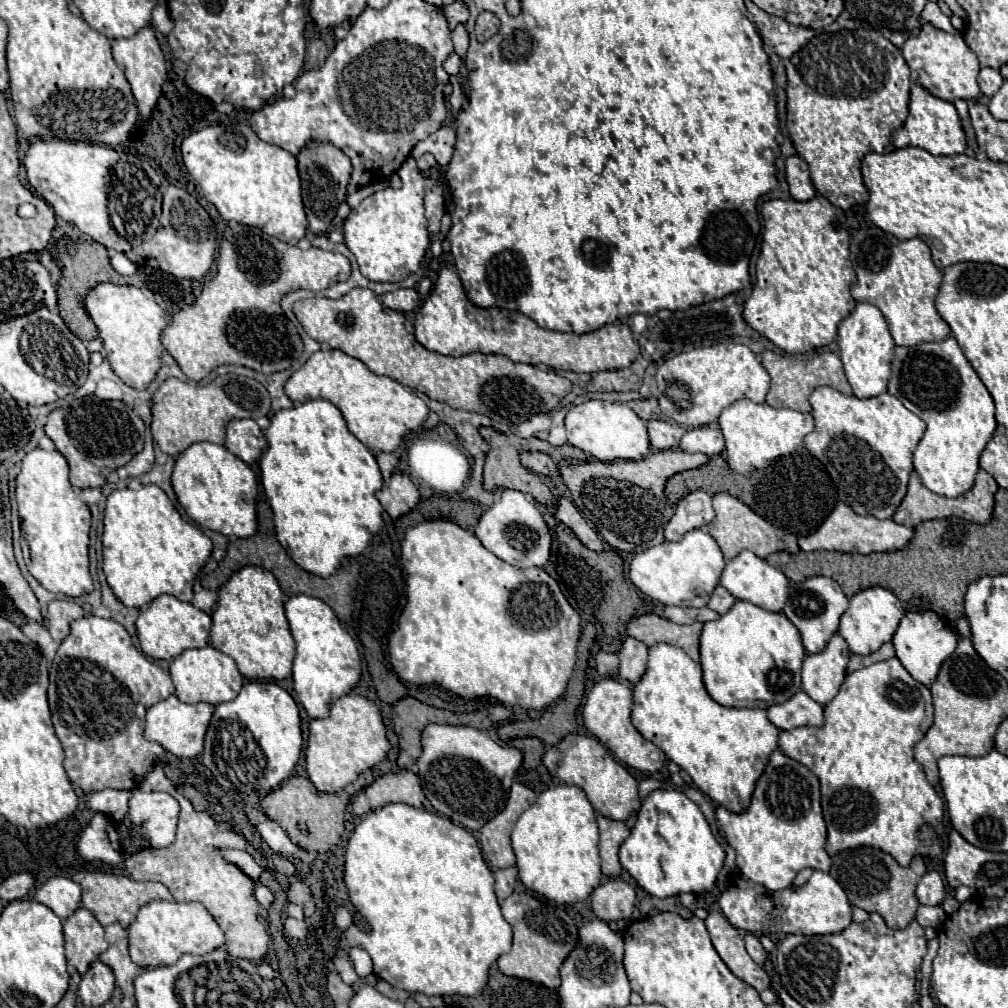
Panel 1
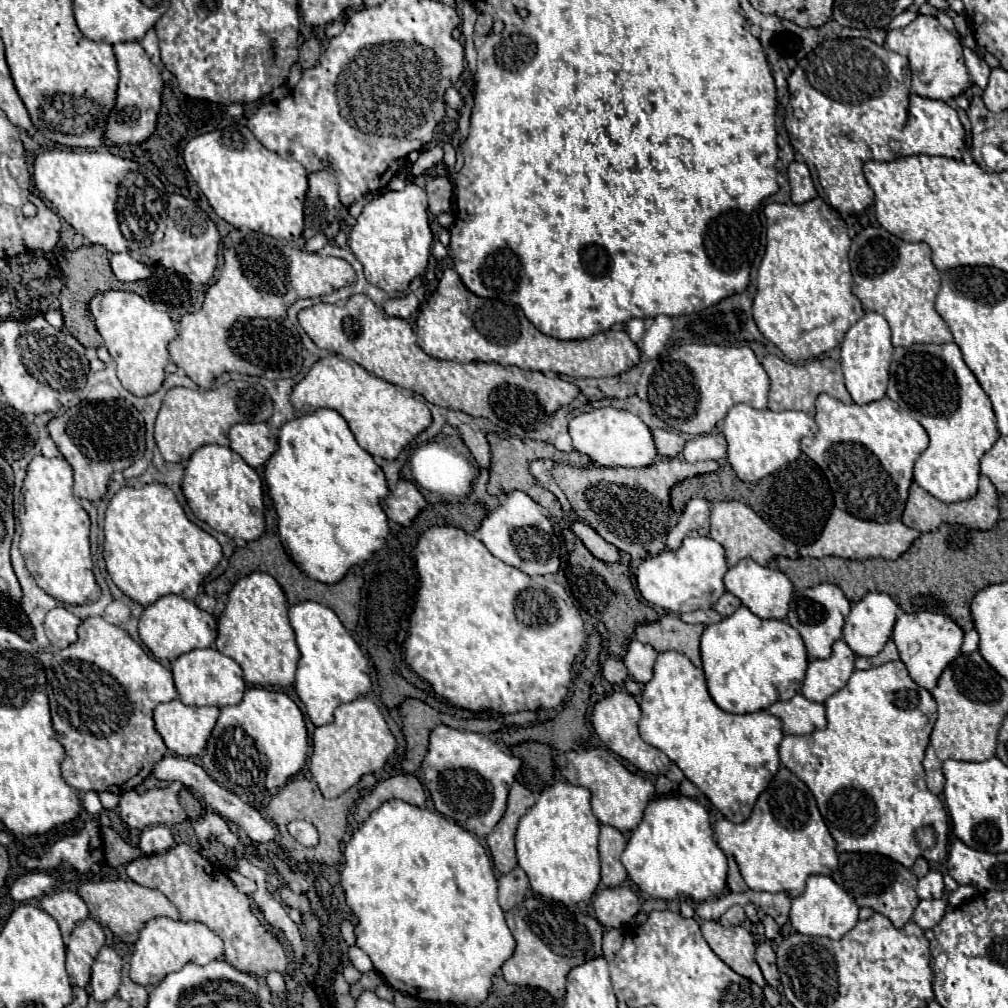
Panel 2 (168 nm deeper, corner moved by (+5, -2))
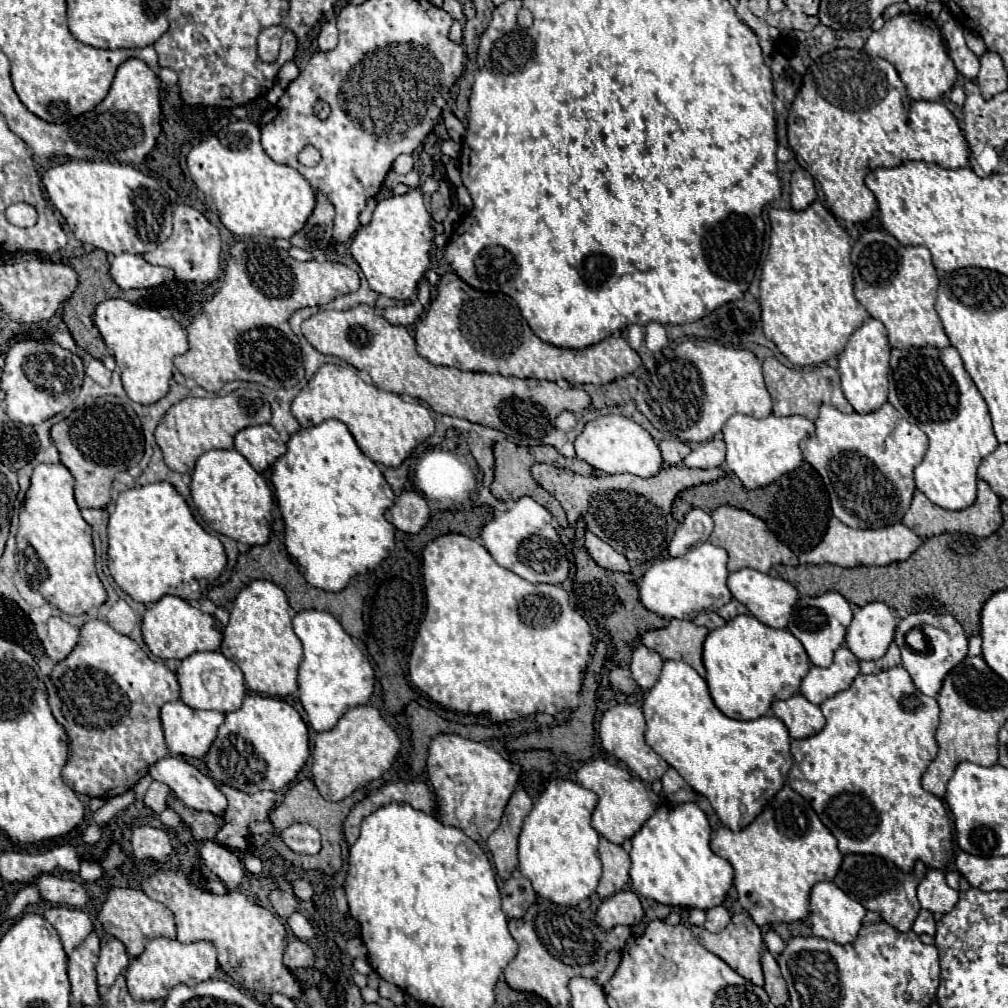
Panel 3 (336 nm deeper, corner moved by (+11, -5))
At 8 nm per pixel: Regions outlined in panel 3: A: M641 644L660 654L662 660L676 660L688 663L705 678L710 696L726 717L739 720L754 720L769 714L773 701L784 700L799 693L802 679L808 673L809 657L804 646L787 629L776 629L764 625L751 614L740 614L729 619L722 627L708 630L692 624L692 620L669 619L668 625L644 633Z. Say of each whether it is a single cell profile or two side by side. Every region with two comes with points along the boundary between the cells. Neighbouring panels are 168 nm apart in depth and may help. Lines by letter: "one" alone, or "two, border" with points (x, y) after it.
A: two, border (709, 630), (703, 640), (701, 653), (705, 677)

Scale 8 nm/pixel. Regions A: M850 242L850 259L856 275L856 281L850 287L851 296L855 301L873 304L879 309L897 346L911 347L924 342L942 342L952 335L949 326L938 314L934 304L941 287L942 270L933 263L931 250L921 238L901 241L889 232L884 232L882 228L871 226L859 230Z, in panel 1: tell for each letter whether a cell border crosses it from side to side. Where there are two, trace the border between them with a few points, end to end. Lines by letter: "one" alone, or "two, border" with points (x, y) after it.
A: one

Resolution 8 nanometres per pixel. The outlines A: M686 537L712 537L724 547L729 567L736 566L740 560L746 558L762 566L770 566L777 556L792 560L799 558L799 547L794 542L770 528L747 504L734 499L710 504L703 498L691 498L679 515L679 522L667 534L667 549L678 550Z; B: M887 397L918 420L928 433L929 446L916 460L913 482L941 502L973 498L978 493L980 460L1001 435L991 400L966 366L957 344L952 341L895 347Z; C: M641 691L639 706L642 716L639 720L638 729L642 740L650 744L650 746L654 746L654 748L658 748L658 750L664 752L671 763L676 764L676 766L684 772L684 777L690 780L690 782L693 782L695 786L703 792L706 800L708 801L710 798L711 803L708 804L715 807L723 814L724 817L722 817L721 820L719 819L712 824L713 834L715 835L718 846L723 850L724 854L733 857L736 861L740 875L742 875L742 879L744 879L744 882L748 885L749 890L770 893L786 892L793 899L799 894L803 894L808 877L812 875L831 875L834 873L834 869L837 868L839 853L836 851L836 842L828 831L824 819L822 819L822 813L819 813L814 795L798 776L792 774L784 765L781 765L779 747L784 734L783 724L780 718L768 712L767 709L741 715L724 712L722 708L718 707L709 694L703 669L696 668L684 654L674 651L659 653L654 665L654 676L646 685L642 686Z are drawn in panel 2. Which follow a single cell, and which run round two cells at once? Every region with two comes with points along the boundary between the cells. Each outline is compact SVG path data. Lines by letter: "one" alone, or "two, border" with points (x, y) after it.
A: two, border (711, 504), (709, 520), (709, 536)
B: one
C: two, border (780, 764), (769, 784), (757, 797), (746, 819), (740, 823), (734, 823), (724, 817)

